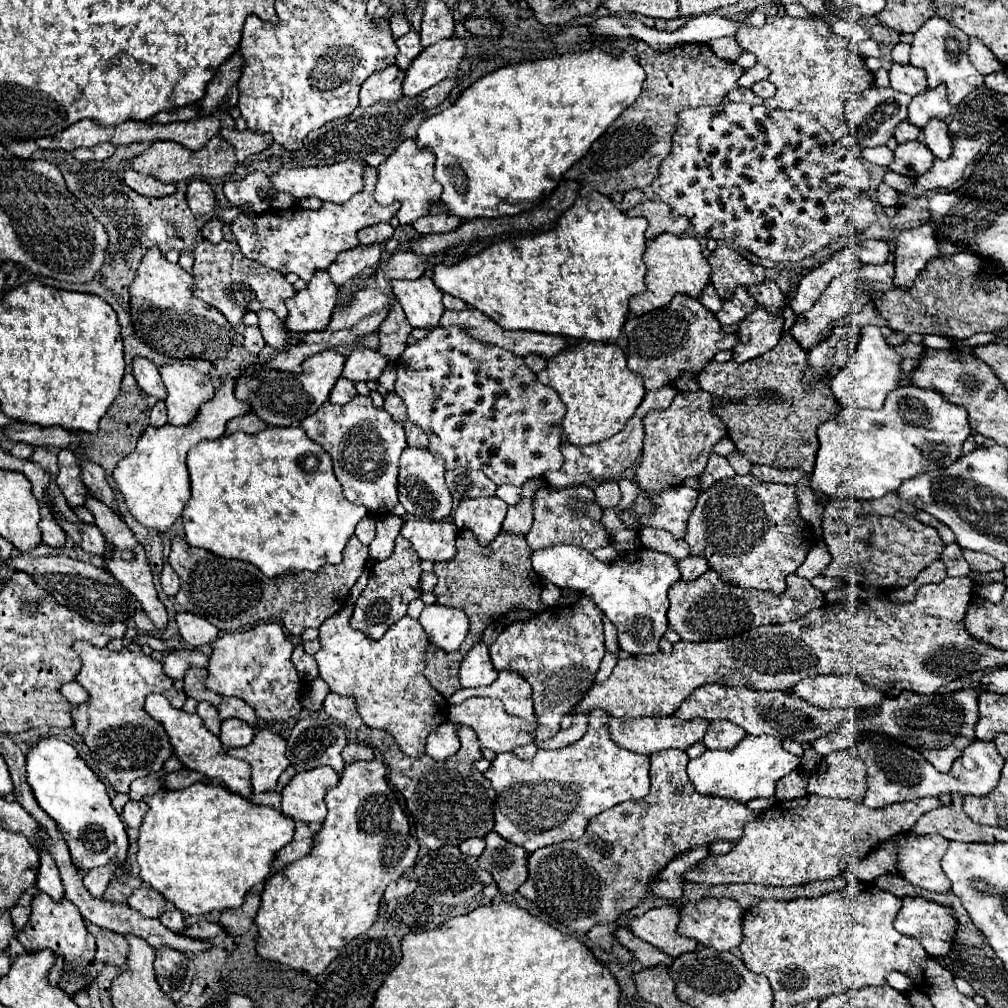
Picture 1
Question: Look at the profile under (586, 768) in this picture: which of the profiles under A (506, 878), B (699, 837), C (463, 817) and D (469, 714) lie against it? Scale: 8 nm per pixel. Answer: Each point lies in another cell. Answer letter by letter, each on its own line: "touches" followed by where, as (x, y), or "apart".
A: touches (503, 837)
B: touches (604, 811)
C: touches (494, 799)
D: touches (504, 752)

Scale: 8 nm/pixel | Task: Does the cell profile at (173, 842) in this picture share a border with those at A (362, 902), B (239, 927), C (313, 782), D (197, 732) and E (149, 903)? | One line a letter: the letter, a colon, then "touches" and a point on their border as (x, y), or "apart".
A: touches (268, 875)
B: touches (236, 907)
C: touches (288, 815)
D: touches (231, 790)
E: touches (156, 890)

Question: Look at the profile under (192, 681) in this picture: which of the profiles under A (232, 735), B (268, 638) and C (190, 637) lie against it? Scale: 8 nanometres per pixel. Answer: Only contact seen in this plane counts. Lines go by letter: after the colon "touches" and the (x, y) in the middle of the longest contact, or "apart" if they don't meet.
A: apart
B: touches (210, 688)
C: apart

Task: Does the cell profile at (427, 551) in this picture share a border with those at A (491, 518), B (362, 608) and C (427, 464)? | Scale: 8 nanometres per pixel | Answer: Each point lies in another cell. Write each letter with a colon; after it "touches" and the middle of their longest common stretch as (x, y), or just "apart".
A: touches (455, 524)
B: touches (411, 545)
C: touches (429, 519)

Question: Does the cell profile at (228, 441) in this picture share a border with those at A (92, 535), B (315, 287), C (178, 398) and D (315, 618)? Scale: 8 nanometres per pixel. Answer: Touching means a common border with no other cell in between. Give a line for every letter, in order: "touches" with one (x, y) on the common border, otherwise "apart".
A: apart
B: apart
C: apart
D: touches (259, 568)

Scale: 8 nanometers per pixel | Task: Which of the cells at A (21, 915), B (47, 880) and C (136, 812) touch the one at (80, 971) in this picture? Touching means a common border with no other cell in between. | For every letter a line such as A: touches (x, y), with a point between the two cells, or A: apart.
A: touches (30, 912)
B: touches (50, 897)
C: apart

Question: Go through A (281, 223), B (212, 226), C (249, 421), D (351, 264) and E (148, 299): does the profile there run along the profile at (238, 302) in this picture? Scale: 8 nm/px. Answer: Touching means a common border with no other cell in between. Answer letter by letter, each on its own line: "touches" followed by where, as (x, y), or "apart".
A: touches (256, 261)
B: touches (210, 241)
C: apart
D: apart
E: touches (211, 305)

